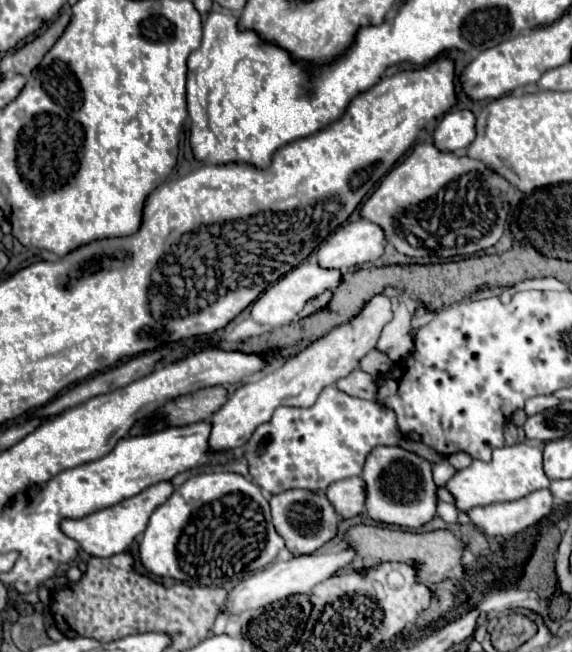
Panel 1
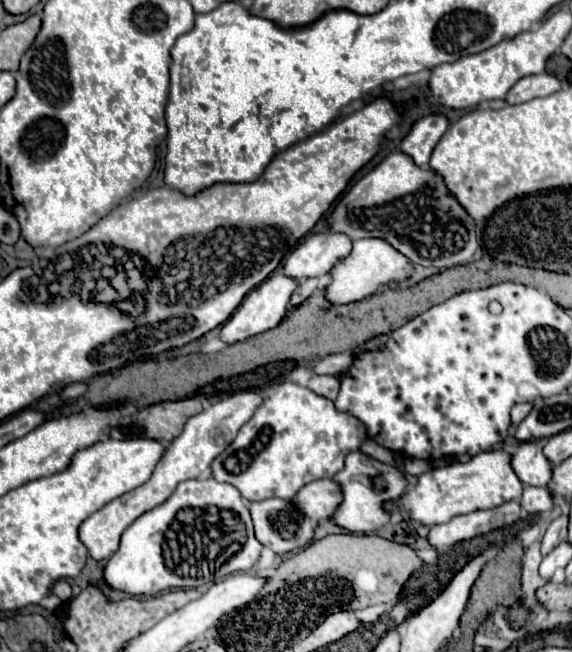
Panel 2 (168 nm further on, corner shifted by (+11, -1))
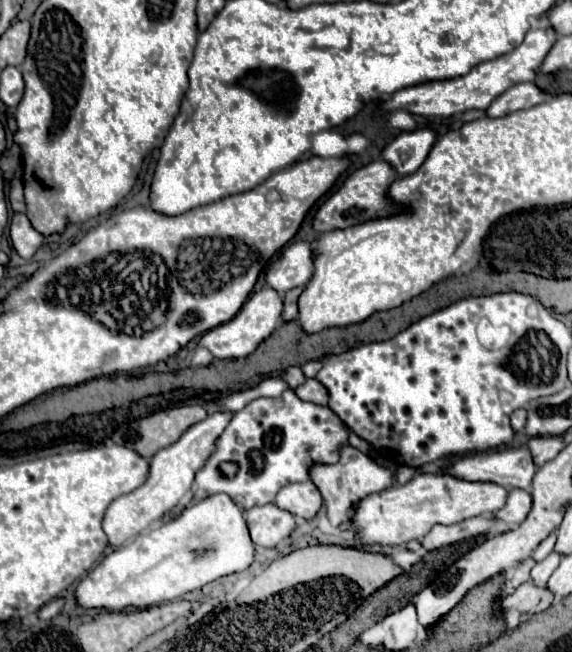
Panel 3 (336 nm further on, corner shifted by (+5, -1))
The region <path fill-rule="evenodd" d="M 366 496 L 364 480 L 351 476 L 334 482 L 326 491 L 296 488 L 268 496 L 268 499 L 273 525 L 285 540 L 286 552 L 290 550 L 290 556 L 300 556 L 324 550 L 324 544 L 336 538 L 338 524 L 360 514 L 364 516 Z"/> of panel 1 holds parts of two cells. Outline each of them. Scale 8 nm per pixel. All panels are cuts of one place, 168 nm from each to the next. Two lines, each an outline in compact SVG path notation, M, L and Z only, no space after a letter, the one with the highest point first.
M351 476L338 480L326 488L328 501L344 521L354 516L364 516L366 503L365 482L361 477Z
M291 489L280 494L268 496L270 509L272 513L272 522L285 540L285 550L290 550L290 556L300 556L312 554L319 550L324 550L326 542L336 538L338 524L344 522L344 519L337 514L336 509L328 501L324 490L306 490Z

